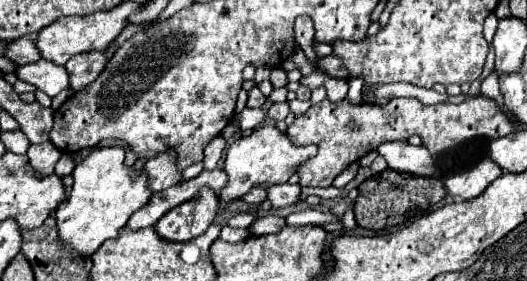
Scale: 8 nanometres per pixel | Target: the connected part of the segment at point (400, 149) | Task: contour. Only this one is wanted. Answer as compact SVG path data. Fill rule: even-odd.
M387 142L377 148L377 152L387 160L391 170L409 172L415 176L435 176L437 166L433 156L425 146L411 146L407 142Z

